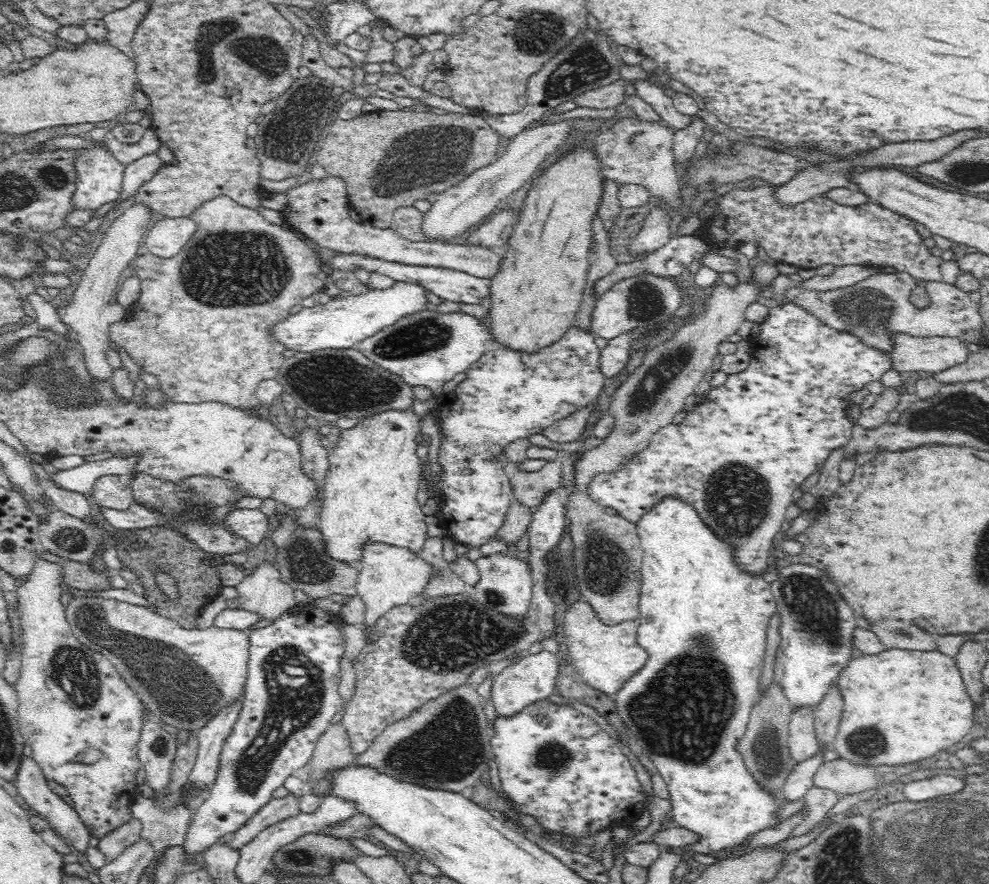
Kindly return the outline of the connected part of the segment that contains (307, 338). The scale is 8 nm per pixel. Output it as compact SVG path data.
M401 278L392 279L394 279L394 282L388 288L370 288L370 290L364 290L360 294L348 294L348 296L330 294L330 300L324 302L324 304L303 307L300 312L288 315L284 320L275 324L273 328L275 337L287 348L295 352L306 352L306 350L312 352L312 350L320 350L320 348L354 348L362 338L372 336L374 332L394 324L398 319L426 309L426 304L428 303L426 294L429 291L418 280L412 279L411 282L404 282Z

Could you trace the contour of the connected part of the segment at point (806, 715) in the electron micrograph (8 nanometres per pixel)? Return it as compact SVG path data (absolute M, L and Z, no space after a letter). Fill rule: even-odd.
M811 707L796 709L790 715L786 748L794 762L806 760L822 750L822 746L816 743L812 733Z

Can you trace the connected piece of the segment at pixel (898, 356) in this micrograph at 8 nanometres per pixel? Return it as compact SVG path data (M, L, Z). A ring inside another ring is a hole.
M898 334L895 336L896 344L890 352L890 366L898 372L904 370L932 372L942 370L952 364L964 362L968 351L964 342L952 336L910 336Z

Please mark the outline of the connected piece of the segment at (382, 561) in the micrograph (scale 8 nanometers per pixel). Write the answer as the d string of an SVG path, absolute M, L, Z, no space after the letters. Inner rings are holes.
M371 544L364 549L356 574L354 588L356 594L364 601L364 624L372 624L388 608L411 603L411 599L415 599L416 592L430 576L430 568L418 554L396 546Z

